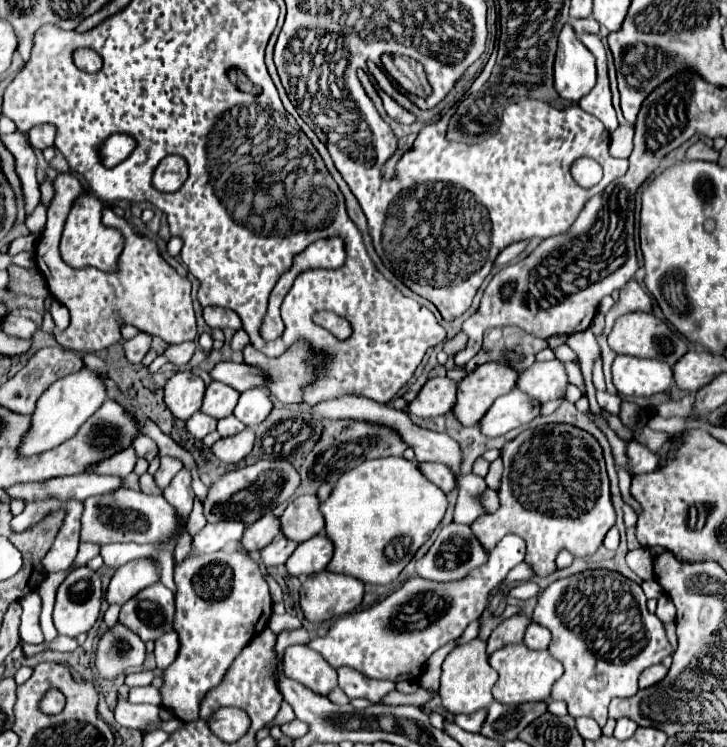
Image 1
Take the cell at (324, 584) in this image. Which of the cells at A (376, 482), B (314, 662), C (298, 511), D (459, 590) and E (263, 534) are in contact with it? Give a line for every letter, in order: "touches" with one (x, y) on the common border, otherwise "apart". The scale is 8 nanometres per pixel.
A: touches (347, 574)
B: apart
C: apart
D: touches (345, 614)
E: apart

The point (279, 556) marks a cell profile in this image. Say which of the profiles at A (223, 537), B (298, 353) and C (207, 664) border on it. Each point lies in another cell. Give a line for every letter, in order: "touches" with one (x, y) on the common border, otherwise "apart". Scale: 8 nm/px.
A: apart
B: apart
C: touches (259, 563)

